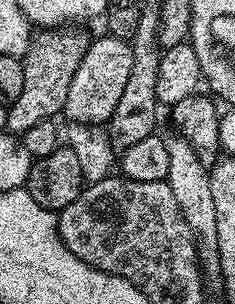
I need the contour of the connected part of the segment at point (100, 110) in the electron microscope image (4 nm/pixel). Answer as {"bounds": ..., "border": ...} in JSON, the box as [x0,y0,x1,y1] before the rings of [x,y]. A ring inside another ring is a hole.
{"bounds":[64,37,132,123],"border":[[[106,37],[97,38],[89,47],[84,47],[81,63],[75,68],[75,76],[71,80],[71,88],[67,88],[64,113],[70,114],[74,123],[108,123],[123,97],[123,88],[131,76],[132,45],[123,38]]]}

